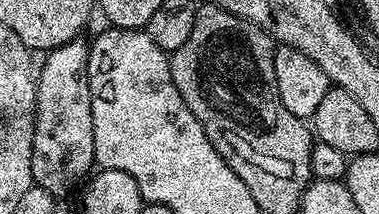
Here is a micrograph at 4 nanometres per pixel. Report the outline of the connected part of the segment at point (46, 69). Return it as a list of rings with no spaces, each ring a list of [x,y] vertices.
[[[82,38],[46,52],[35,85],[35,132],[33,133],[33,184],[47,195],[67,197],[96,166],[93,149],[93,101],[87,80],[88,44]]]

